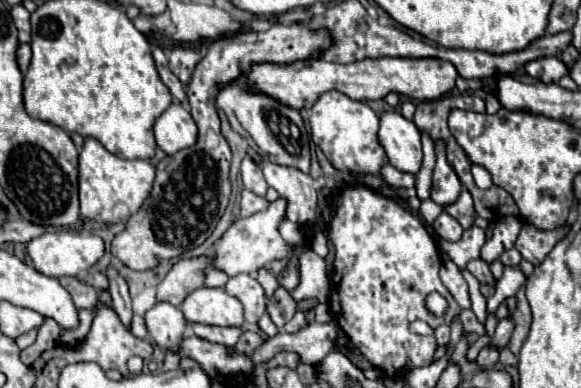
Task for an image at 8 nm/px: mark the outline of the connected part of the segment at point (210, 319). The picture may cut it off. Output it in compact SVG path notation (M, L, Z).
M198 288L182 304L188 322L214 326L242 326L244 308L238 298L226 294L224 288Z

